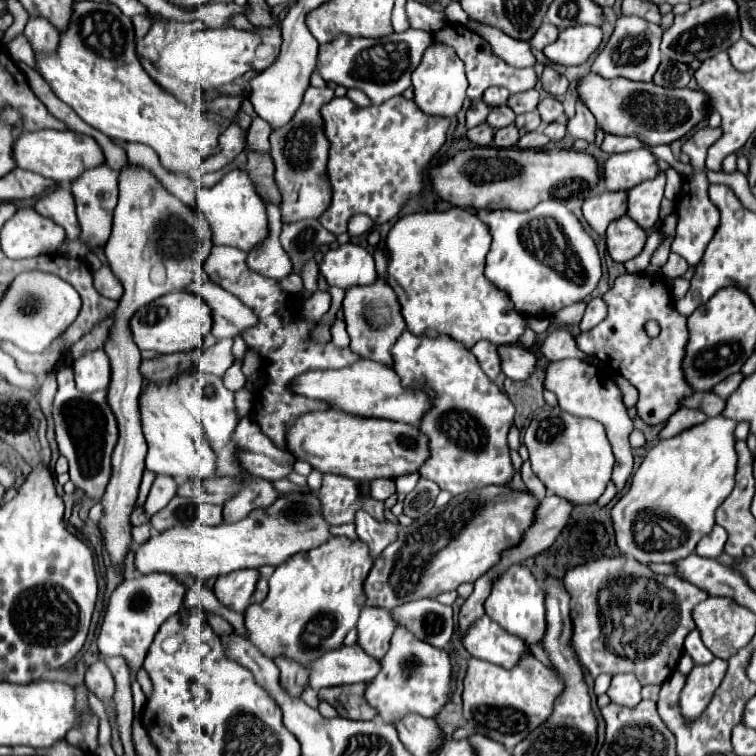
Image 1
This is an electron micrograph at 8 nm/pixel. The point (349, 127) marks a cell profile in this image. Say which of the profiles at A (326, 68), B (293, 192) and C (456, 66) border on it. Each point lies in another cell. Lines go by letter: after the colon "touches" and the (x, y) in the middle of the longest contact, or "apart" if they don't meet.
A: touches (386, 99)
B: touches (328, 155)
C: touches (426, 113)

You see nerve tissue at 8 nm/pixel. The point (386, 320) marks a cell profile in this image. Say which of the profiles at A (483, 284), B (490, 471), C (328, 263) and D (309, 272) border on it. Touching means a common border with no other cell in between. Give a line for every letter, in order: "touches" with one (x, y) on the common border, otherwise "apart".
A: touches (399, 303)
B: touches (392, 347)
C: touches (362, 285)
D: apart

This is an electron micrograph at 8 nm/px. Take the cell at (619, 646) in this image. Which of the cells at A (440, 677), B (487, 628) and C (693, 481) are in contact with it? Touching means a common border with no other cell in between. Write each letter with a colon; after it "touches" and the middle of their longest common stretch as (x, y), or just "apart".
A: apart
B: apart
C: touches (634, 558)

